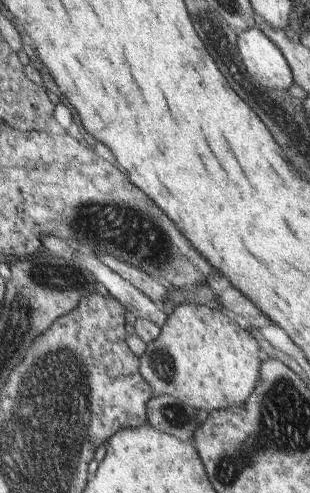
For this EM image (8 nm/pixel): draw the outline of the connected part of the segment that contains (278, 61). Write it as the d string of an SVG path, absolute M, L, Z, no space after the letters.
M253 26L237 34L239 59L247 75L265 89L286 91L293 82L293 73L280 49L263 31Z

